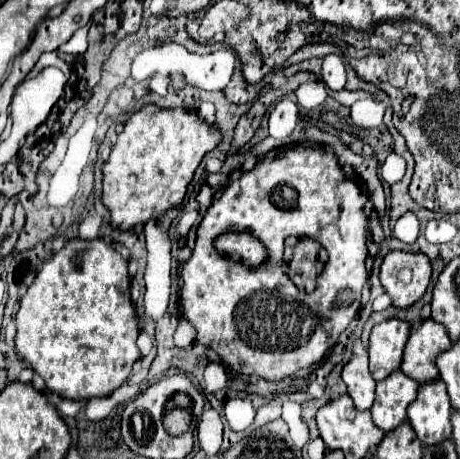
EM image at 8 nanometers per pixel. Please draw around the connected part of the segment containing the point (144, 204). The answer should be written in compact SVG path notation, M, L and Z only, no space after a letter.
M146 105L136 111L124 131L118 135L116 145L112 147L110 159L102 167L102 203L110 211L110 225L118 231L130 231L136 225L144 225L150 219L160 219L164 213L178 203L182 203L186 195L186 187L192 181L196 167L200 165L202 157L212 151L220 143L220 133L200 121L194 111L188 109L158 109L154 105Z

